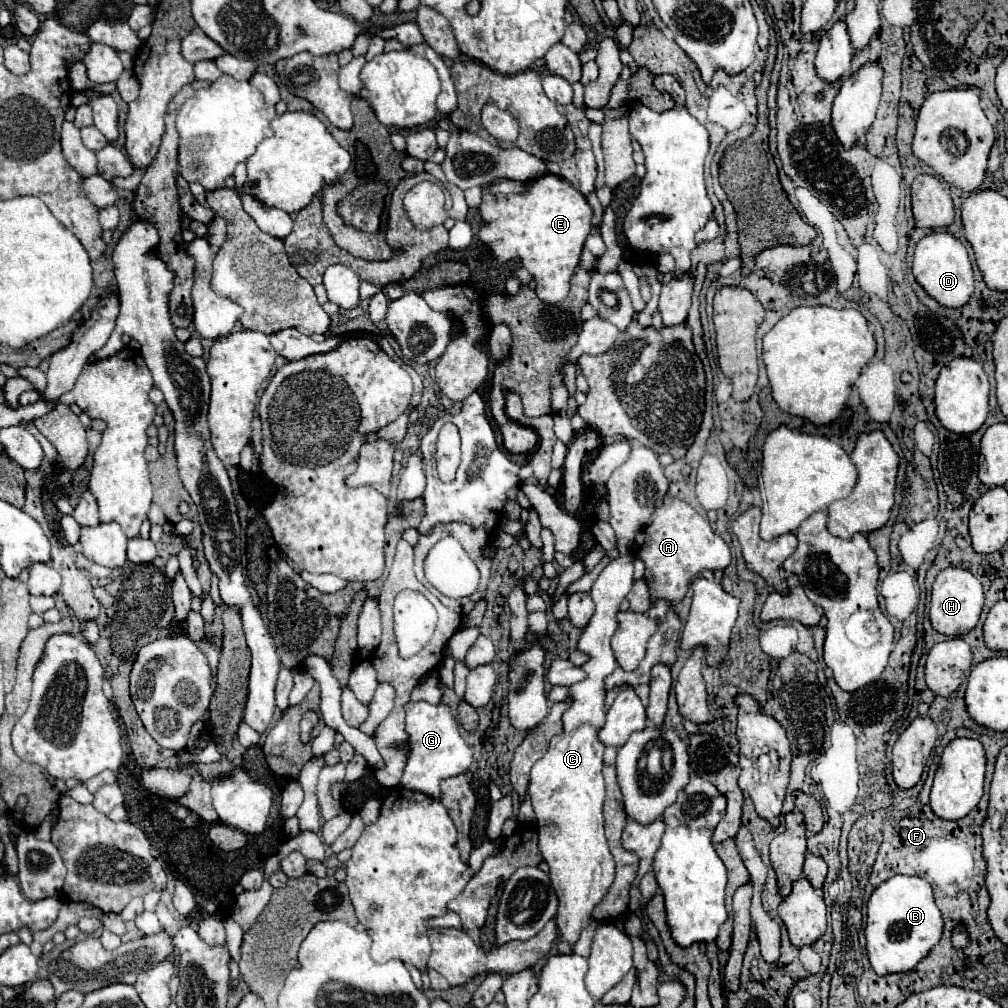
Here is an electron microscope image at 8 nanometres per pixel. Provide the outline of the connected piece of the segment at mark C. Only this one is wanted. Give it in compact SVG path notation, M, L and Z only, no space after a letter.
M619 556L615 560L611 560L605 570L599 574L599 578L595 580L593 588L591 588L591 598L597 606L593 618L589 620L589 624L581 630L579 636L579 644L577 650L587 654L589 660L581 666L587 672L587 678L573 684L569 688L569 700L571 706L567 708L567 712L563 714L563 732L555 734L549 742L549 748L545 752L545 756L541 760L537 760L531 768L531 780L529 780L529 798L537 816L537 834L539 834L539 852L543 856L543 860L549 864L549 876L551 876L551 884L555 888L555 894L559 898L559 910L557 910L557 926L561 930L561 944L559 944L559 954L569 954L571 946L577 942L581 930L589 924L591 912L593 908L601 902L601 898L607 894L609 886L613 884L615 878L615 862L611 856L611 850L607 846L607 838L603 832L603 798L605 798L605 782L603 782L603 750L605 746L599 742L597 734L605 724L605 678L617 668L613 650L611 650L611 636L617 630L617 612L619 612L619 604L623 602L623 598L629 594L633 586L633 556Z

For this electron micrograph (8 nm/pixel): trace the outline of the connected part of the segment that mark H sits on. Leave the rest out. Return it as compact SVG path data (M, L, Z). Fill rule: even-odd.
M947 568L941 570L933 582L931 590L931 608L929 618L931 626L945 636L965 636L971 632L979 620L979 614L983 610L983 586L981 582L963 568Z

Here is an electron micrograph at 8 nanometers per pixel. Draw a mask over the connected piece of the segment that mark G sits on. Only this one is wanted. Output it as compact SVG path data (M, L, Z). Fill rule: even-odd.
M423 700L407 702L405 712L407 712L405 732L409 736L409 758L403 768L401 786L407 790L423 792L431 798L439 798L441 780L467 772L467 768L473 762L473 752L461 738L461 734L457 730L457 718L451 714L447 704L439 702L433 706Z

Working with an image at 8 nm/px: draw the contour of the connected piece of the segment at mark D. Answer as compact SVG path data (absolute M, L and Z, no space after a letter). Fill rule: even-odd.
M931 232L919 240L913 258L913 276L921 288L945 308L961 308L973 294L973 270L967 248L947 232Z

